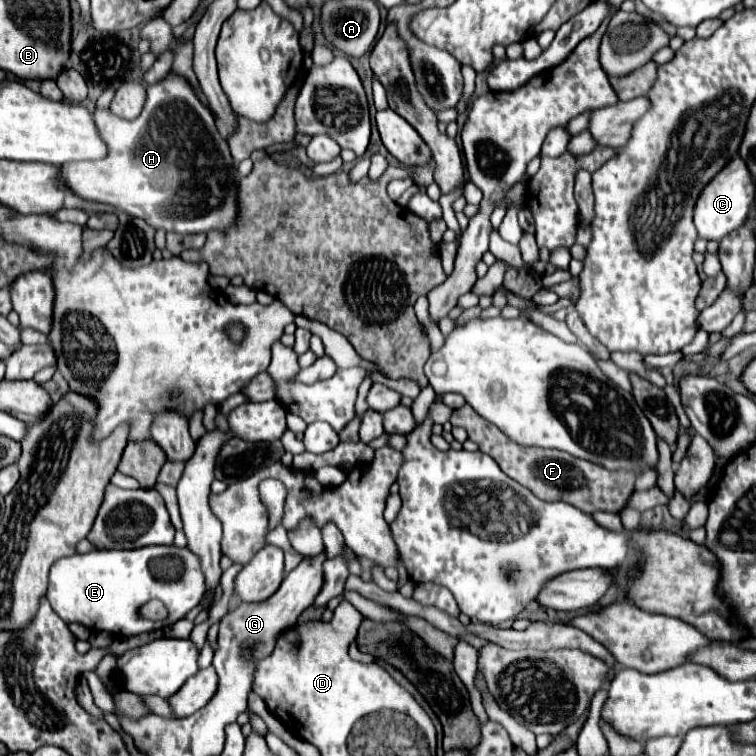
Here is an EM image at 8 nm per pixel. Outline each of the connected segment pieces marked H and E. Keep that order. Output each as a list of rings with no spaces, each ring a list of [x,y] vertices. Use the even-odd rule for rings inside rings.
[[[168,73],[162,81],[148,85],[146,103],[134,121],[120,119],[108,109],[94,111],[94,123],[100,139],[106,143],[106,157],[98,161],[76,161],[64,163],[60,167],[60,179],[84,201],[96,201],[112,205],[132,217],[144,219],[154,229],[174,231],[174,233],[208,233],[210,229],[228,227],[236,217],[236,193],[238,185],[234,181],[236,169],[228,143],[222,141],[214,127],[214,119],[208,107],[198,99],[194,89],[186,79],[176,73]]]
[[[152,545],[132,551],[94,549],[84,555],[74,553],[52,565],[46,593],[52,609],[64,623],[80,623],[88,629],[108,631],[118,637],[130,637],[172,625],[194,609],[202,595],[204,573],[200,571],[200,561],[186,547],[178,549],[174,545]],[[150,599],[160,599],[166,605],[168,617],[164,623],[140,619],[138,609]]]

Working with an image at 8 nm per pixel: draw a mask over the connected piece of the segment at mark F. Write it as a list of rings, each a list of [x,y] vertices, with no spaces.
[[[470,405],[456,409],[452,413],[450,423],[454,427],[466,429],[468,439],[478,443],[482,453],[490,455],[508,477],[512,477],[520,485],[528,487],[542,501],[566,501],[588,515],[592,515],[596,511],[620,513],[634,491],[634,481],[636,481],[634,475],[628,475],[626,471],[618,471],[618,473],[604,471],[602,467],[596,467],[594,463],[576,459],[564,451],[522,447],[518,443],[512,443],[496,425],[482,419]]]

